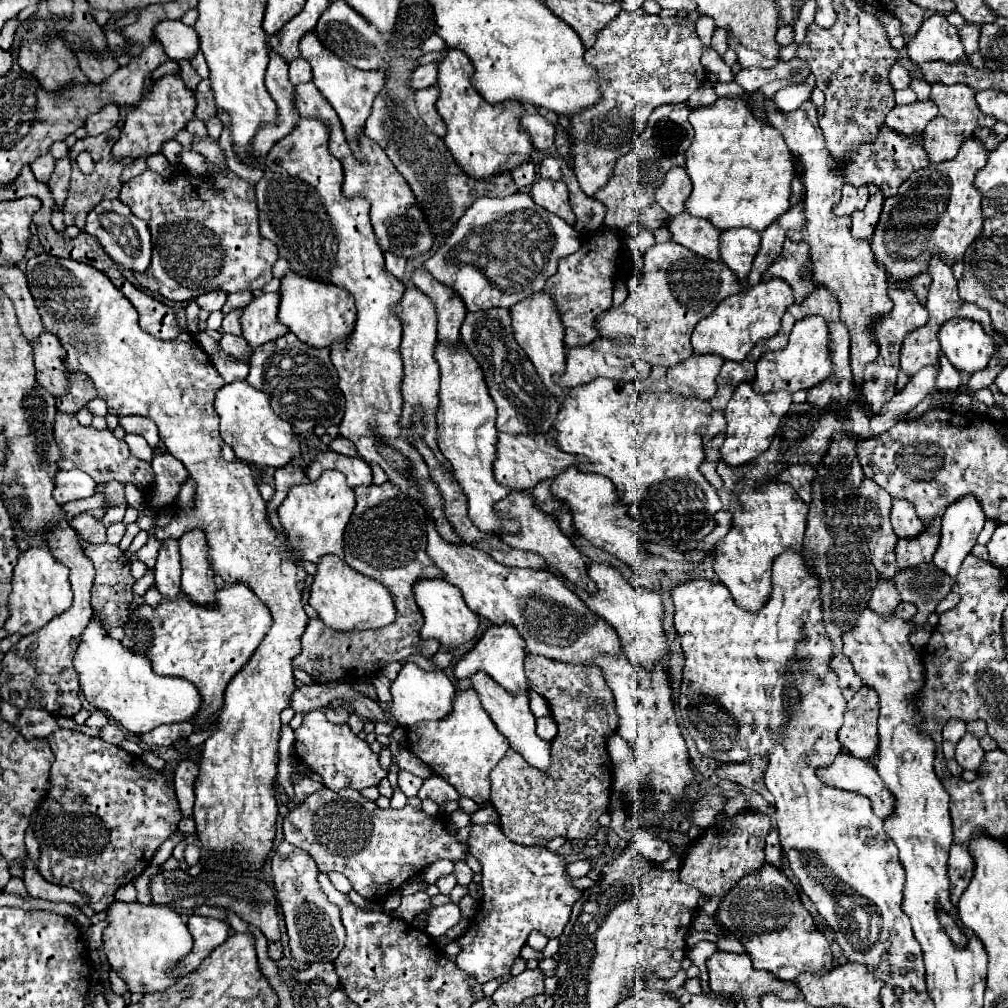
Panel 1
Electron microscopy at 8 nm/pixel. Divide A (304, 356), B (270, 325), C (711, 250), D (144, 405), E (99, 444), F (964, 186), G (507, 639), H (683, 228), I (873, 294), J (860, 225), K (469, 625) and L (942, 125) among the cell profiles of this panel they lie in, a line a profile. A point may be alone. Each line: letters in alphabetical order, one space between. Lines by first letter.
A
B
C H
D
E
F
G
I
J
K
L

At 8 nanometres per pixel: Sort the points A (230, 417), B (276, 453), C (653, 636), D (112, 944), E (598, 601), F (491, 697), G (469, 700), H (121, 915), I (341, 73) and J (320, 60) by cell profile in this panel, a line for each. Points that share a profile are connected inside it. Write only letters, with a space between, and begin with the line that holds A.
A B
C E
D H
F
G
I J

